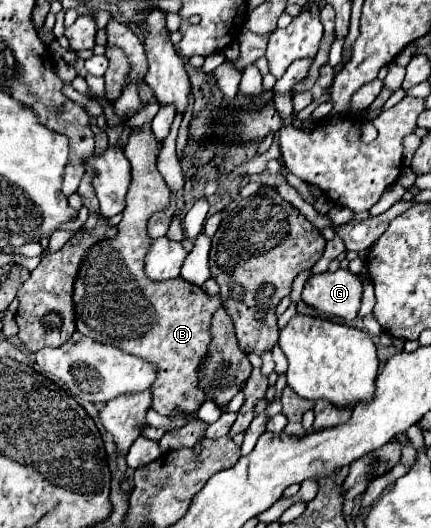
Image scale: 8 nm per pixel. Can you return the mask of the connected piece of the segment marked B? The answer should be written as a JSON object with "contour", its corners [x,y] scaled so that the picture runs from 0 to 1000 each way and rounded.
{"contour":[[[348,233],[302,241],[288,294],[306,309],[306,347],[292,369],[283,419],[269,426],[269,449],[218,460],[190,491],[172,532],[172,589],[176,627],[227,646],[265,653],[302,672],[362,691],[362,722],[348,733],[353,775],[371,786],[394,786],[399,775],[459,778],[473,763],[473,744],[459,737],[455,699],[478,672],[487,650],[492,593],[515,581],[510,563],[483,563],[459,540],[422,525],[390,532],[353,532],[334,517],[339,475],[353,453],[339,441],[339,419],[357,400],[390,392],[394,362],[362,316],[371,267],[357,259]]]}

